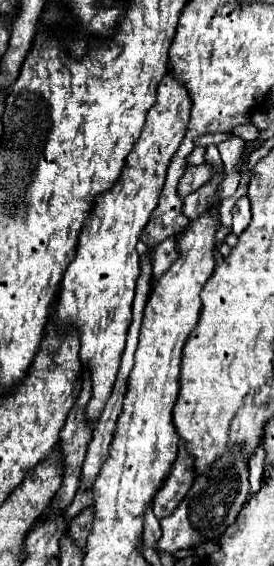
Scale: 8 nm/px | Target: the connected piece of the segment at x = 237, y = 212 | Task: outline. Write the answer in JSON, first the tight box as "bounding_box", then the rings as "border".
{"bounding_box":[233,196,251,234],"border":[[[243,196],[235,208],[233,208],[233,234],[241,234],[251,222],[251,204],[249,204],[249,198]]]}

